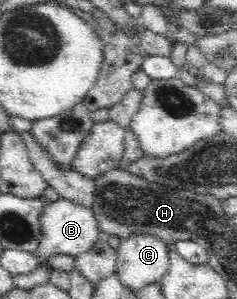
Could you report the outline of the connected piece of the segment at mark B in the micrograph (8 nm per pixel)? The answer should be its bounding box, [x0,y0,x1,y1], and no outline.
[34,198,102,261]

